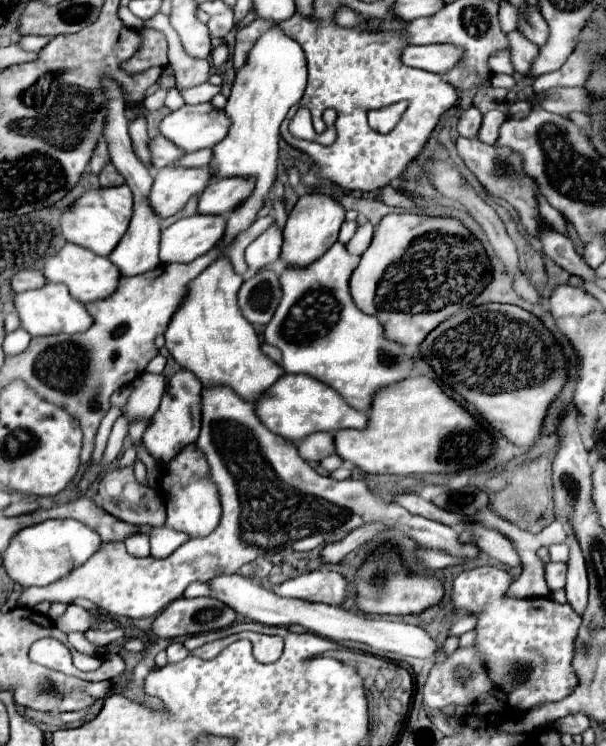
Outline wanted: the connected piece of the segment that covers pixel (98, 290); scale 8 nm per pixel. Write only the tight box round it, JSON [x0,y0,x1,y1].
[43,244,119,302]

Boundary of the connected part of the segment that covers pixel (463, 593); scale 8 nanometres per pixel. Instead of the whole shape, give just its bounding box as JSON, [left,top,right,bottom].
[453,566,581,710]

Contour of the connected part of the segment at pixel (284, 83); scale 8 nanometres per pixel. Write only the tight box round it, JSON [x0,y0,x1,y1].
[209,28,307,248]

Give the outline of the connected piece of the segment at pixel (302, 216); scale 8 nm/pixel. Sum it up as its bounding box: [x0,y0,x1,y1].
[281,194,345,268]

